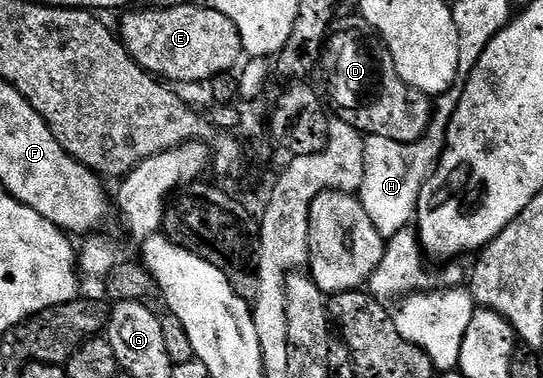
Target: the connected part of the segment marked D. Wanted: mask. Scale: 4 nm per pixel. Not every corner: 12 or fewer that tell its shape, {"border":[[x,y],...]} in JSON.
{"border":[[366,26],[321,57],[334,115],[364,137],[408,144],[432,101]]}

